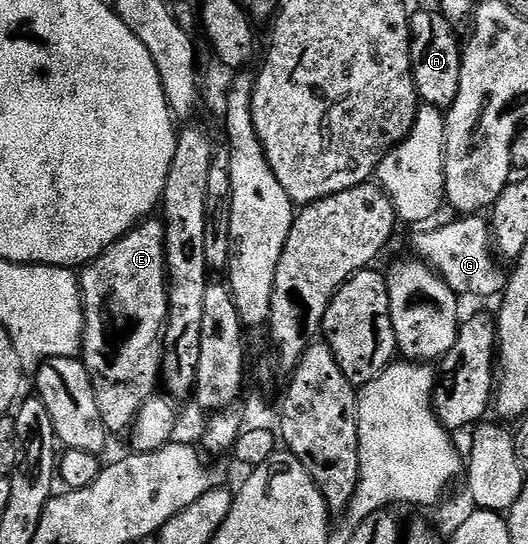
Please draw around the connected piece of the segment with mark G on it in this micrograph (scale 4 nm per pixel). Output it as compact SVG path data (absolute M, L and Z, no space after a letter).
M475 214L454 219L458 220L443 228L420 233L414 240L413 255L423 264L429 264L459 297L466 298L469 292L474 296L501 297L506 291L508 272L505 267L501 268L503 265L492 247L492 233L487 217Z

